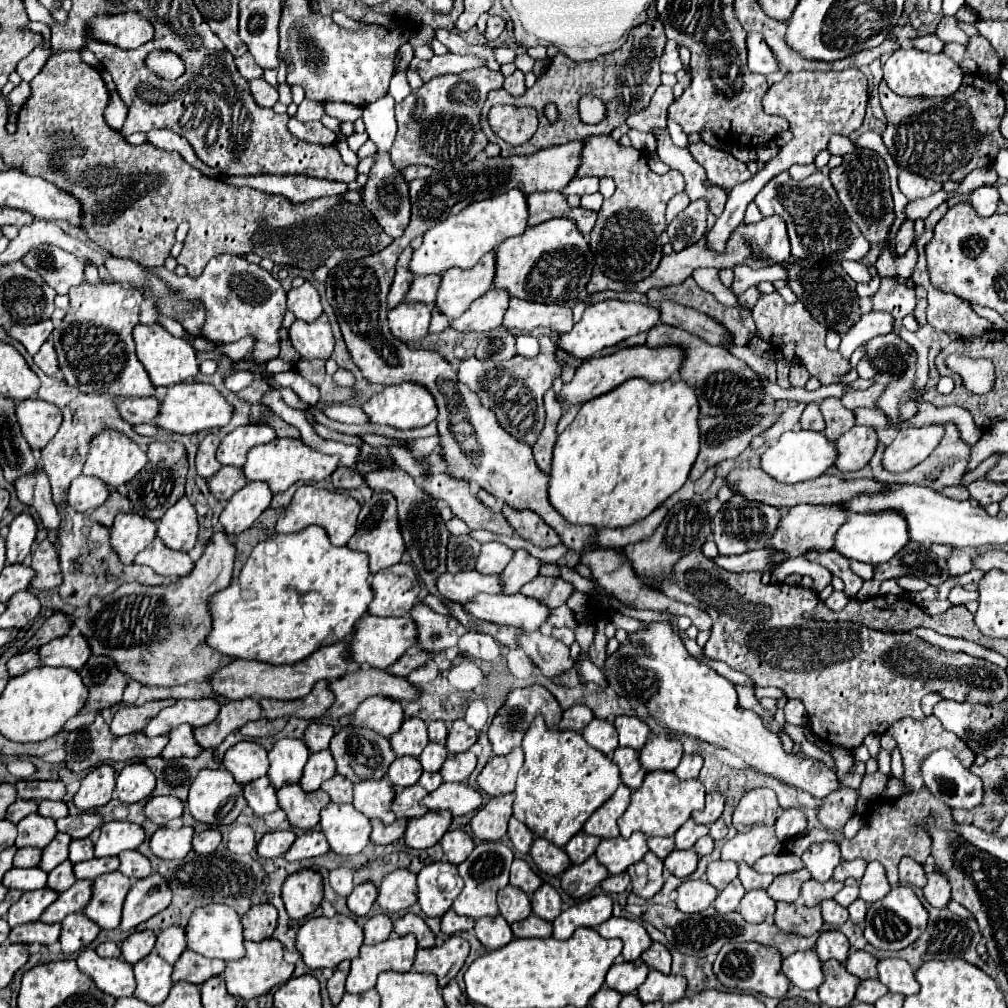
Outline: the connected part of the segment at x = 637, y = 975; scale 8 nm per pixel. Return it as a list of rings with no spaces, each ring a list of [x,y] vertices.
[[[642,960],[636,962],[616,962],[606,974],[606,984],[622,994],[636,990],[648,974],[648,966]]]

